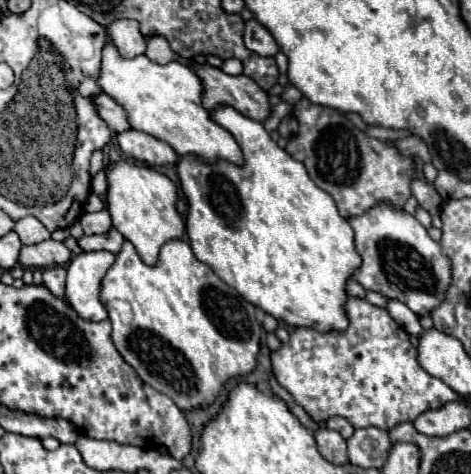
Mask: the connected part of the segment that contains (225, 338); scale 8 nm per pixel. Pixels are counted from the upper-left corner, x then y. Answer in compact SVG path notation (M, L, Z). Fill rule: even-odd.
M184 239L164 243L156 265L146 265L138 257L134 245L124 241L122 249L116 253L114 265L102 279L100 303L108 311L112 341L124 361L136 369L146 385L166 393L182 411L212 403L228 379L248 375L256 367L256 357L260 353L260 323L256 321L254 305L226 285L208 265L198 261L190 243Z

